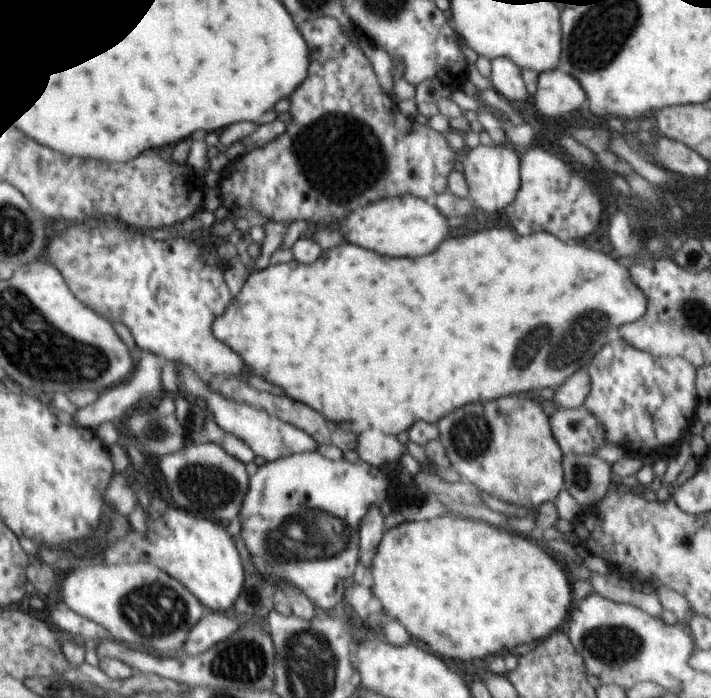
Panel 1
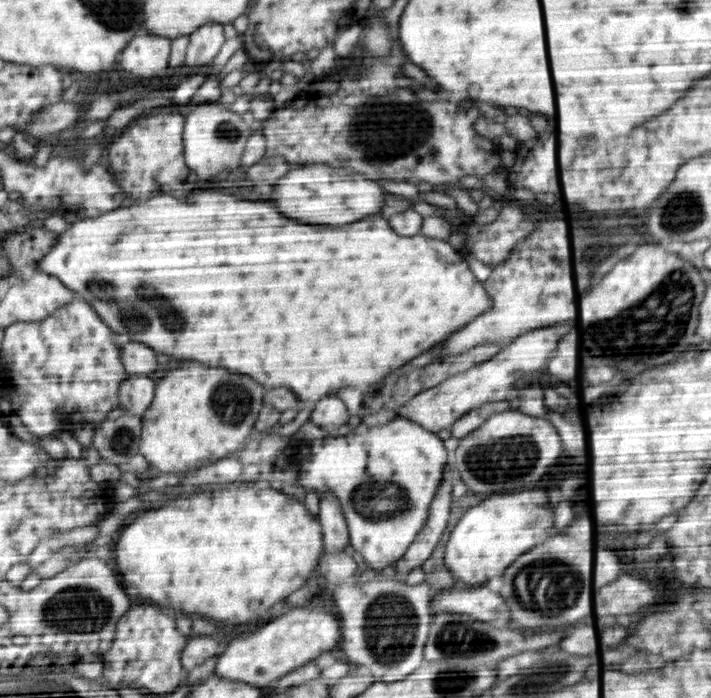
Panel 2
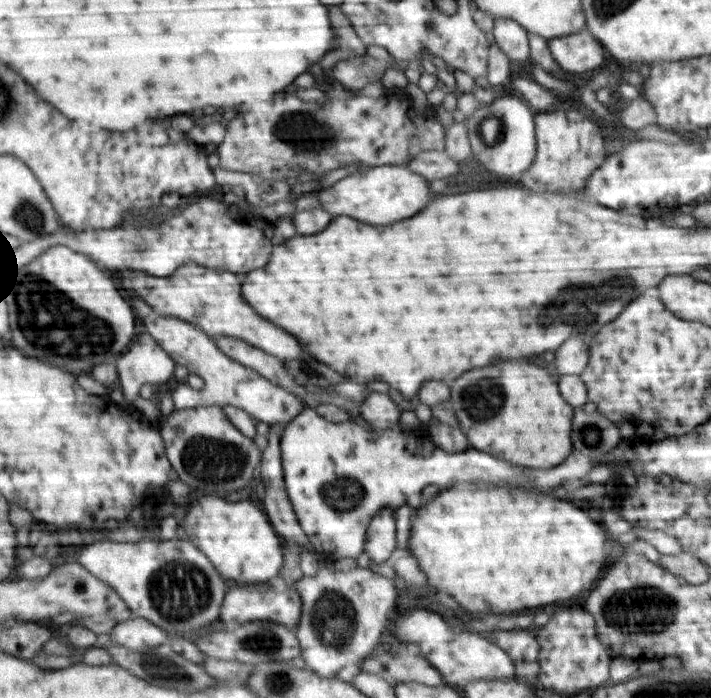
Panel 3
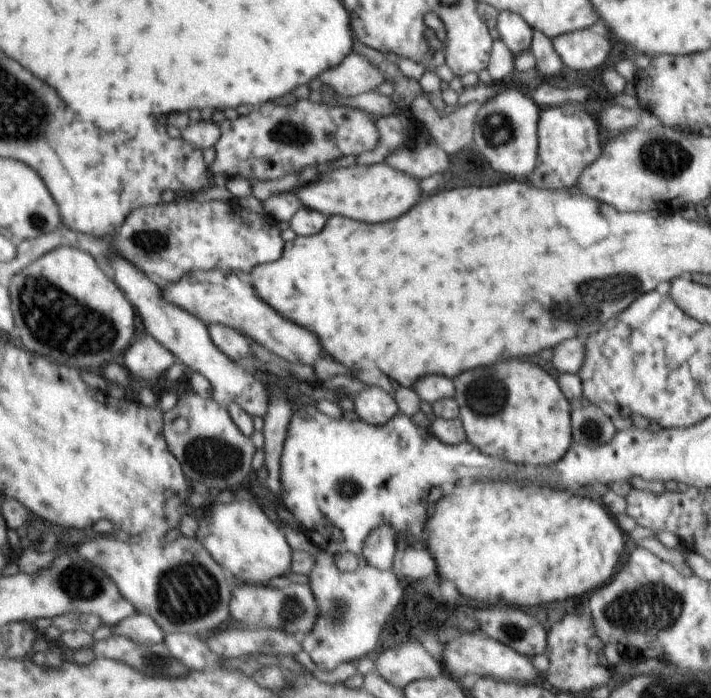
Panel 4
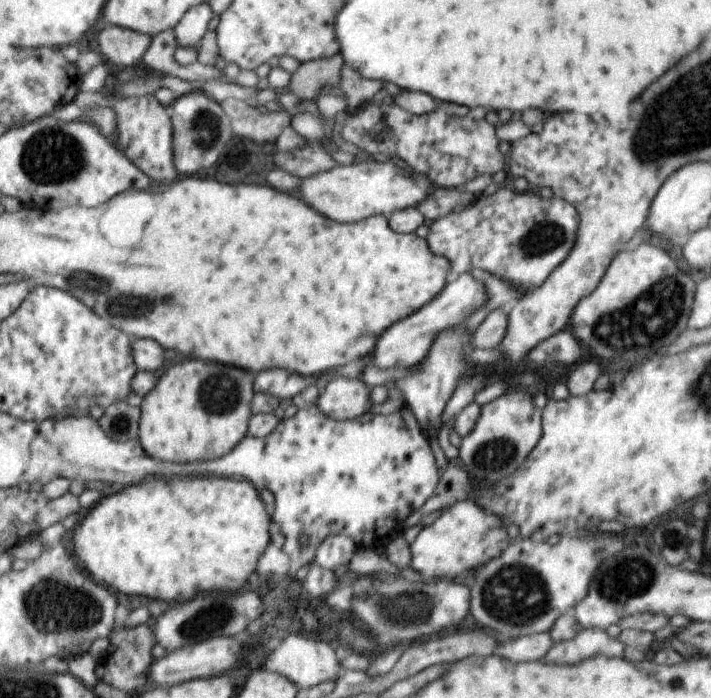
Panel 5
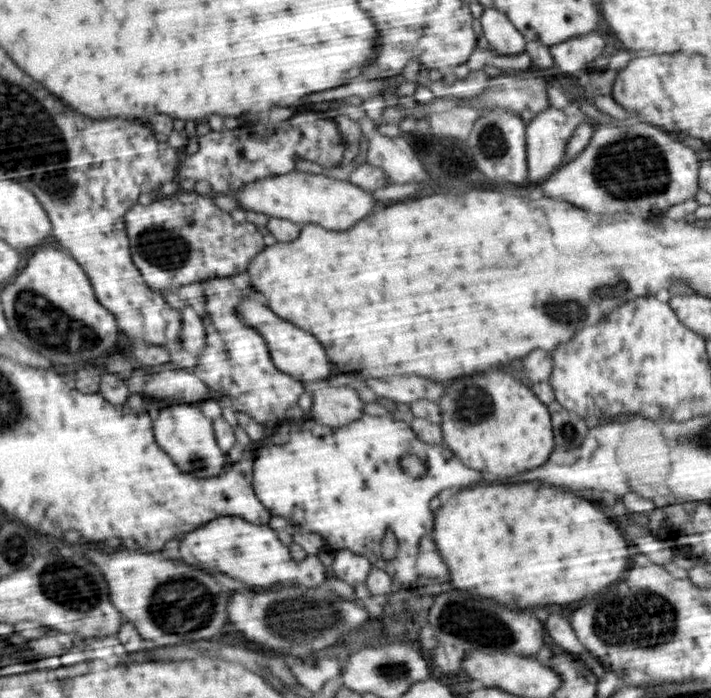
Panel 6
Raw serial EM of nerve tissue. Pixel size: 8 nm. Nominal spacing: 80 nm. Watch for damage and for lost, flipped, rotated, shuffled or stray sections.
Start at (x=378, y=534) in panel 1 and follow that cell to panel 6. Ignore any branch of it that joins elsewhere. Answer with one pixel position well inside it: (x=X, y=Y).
(x=354, y=569)

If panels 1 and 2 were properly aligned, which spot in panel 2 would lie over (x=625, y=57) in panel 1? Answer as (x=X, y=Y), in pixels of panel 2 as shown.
(x=88, y=24)

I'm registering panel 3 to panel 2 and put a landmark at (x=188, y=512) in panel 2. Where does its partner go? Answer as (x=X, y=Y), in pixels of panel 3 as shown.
(x=525, y=512)

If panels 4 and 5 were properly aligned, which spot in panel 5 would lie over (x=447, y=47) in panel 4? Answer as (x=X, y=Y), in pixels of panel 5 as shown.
(x=263, y=47)

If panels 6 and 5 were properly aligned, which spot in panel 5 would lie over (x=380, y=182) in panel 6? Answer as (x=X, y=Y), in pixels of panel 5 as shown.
(x=311, y=170)

